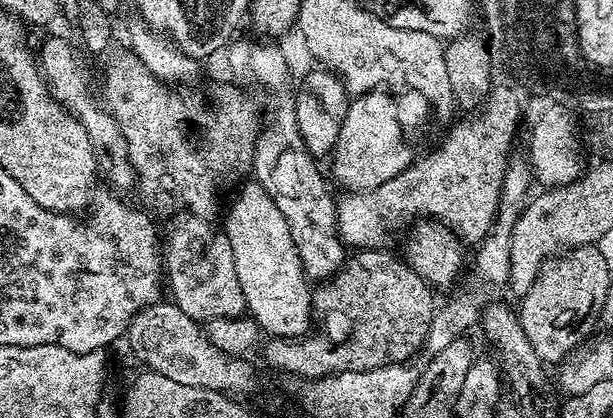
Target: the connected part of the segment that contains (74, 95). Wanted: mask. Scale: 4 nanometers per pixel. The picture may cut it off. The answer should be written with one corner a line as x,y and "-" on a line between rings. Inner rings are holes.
50,38
41,50
38,50
38,61
51,95
71,115
77,116
95,149
101,153
106,152
108,178
117,187
117,191
125,192
124,190
132,187
134,180
136,181
136,173
127,154
127,142
124,141
118,123
112,119
105,107
99,104
95,93
93,96
71,46
62,38

